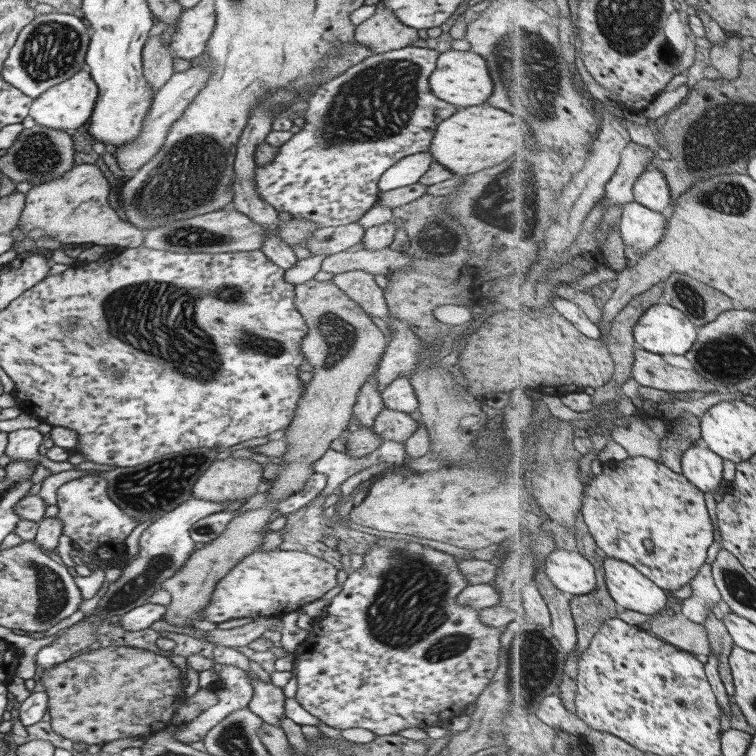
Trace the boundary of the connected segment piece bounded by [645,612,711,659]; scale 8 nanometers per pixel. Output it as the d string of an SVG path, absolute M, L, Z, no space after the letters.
M661 612L661 615L657 613L657 615L648 617L645 626L648 627L648 631L653 635L663 639L664 642L672 646L679 647L681 650L689 651L705 659L711 655L709 634L707 634L704 624L698 624L693 620L689 620L682 613L668 612L666 615L663 615L663 612Z

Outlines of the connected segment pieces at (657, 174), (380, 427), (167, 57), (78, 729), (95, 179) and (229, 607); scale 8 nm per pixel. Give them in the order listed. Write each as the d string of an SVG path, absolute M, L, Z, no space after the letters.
M650 167L639 175L633 185L635 201L657 212L669 213L671 210L671 190L663 171Z
M385 407L379 411L371 428L382 442L404 442L418 427L409 414Z
M161 35L151 36L141 50L141 73L147 85L155 92L172 75L170 47L161 41Z
M96 645L54 668L43 668L39 676L40 688L44 687L47 693L46 718L53 732L71 742L83 742L88 746L129 736L143 738L165 726L172 726L171 717L184 700L184 692L180 688L187 686L187 680L180 679L179 675L178 668L164 653L127 646Z
M76 161L73 168L63 172L59 178L41 182L24 194L24 204L17 227L22 230L24 237L34 242L39 237L53 237L63 244L77 246L92 242L94 245L107 246L114 244L127 248L141 247L143 231L129 222L119 219L107 202L109 192L108 180L91 164L81 164Z
M275 549L270 551L253 551L245 555L213 588L207 606L199 612L201 620L208 620L218 624L232 618L255 617L281 617L287 612L295 611L307 604L321 598L336 585L335 574L337 568L317 556L300 551L287 551Z

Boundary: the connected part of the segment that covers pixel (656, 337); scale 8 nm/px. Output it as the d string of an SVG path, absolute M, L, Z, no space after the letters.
M667 302L647 309L634 326L636 342L655 354L686 355L697 342L696 324Z

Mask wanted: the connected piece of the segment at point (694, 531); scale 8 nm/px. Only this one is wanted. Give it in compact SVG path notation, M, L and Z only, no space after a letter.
M630 456L623 461L608 461L607 464L603 464L602 473L594 477L586 486L584 504L582 506L582 514L588 525L588 529L605 557L621 559L622 561L636 566L637 570L648 575L653 582L656 582L665 590L679 590L679 588L689 584L689 582L697 576L699 568L703 567L703 565L708 562L708 552L713 546L713 534L715 534L715 532L713 532L713 520L711 520L709 510L707 510L707 504L705 504L705 494L703 494L703 491L695 486L683 473L679 474L677 471L671 470L671 468L660 460L656 461L655 459L647 457Z

